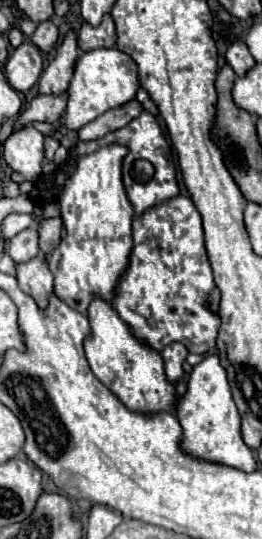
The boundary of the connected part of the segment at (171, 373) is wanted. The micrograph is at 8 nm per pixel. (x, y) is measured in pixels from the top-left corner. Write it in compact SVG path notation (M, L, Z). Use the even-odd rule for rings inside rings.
M172 342L168 344L164 350L162 350L162 358L164 358L164 370L166 370L166 376L170 382L176 382L184 370L182 370L182 362L186 360L186 346L180 344L180 342Z

